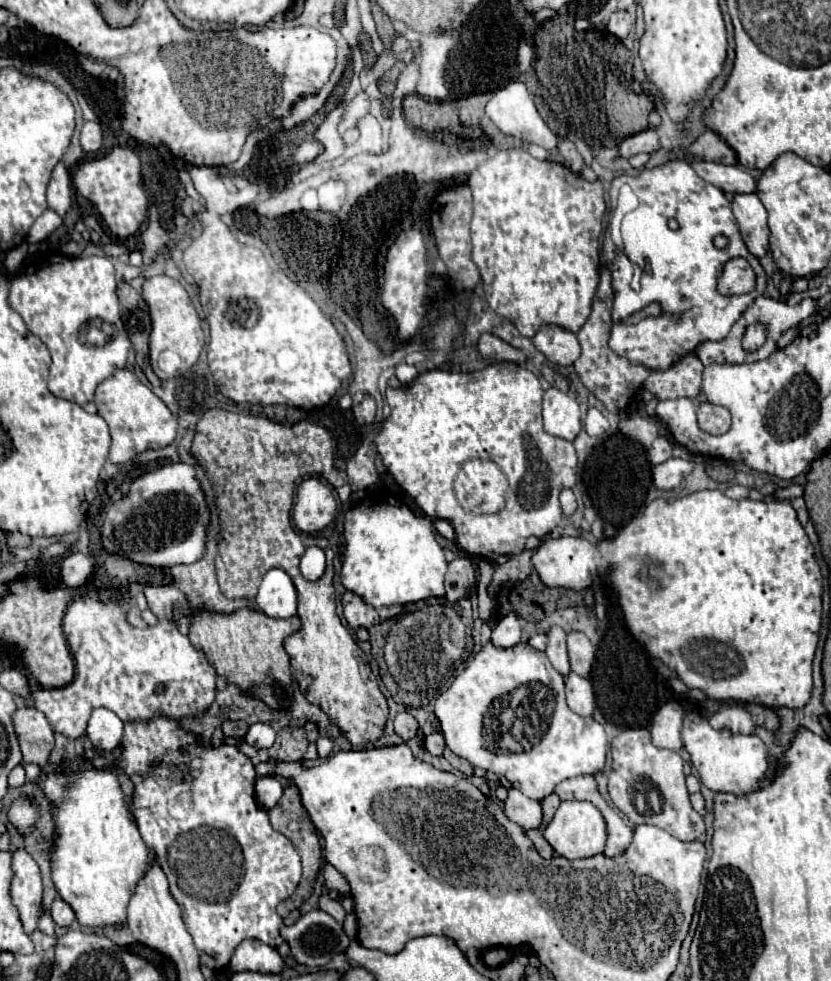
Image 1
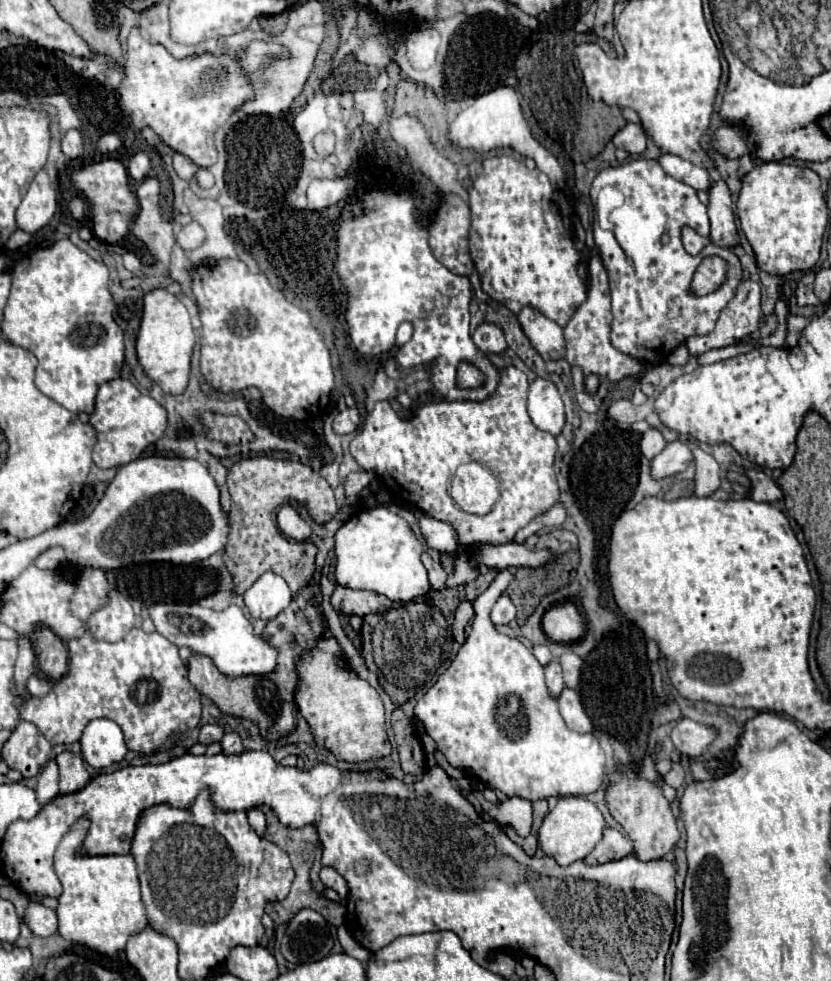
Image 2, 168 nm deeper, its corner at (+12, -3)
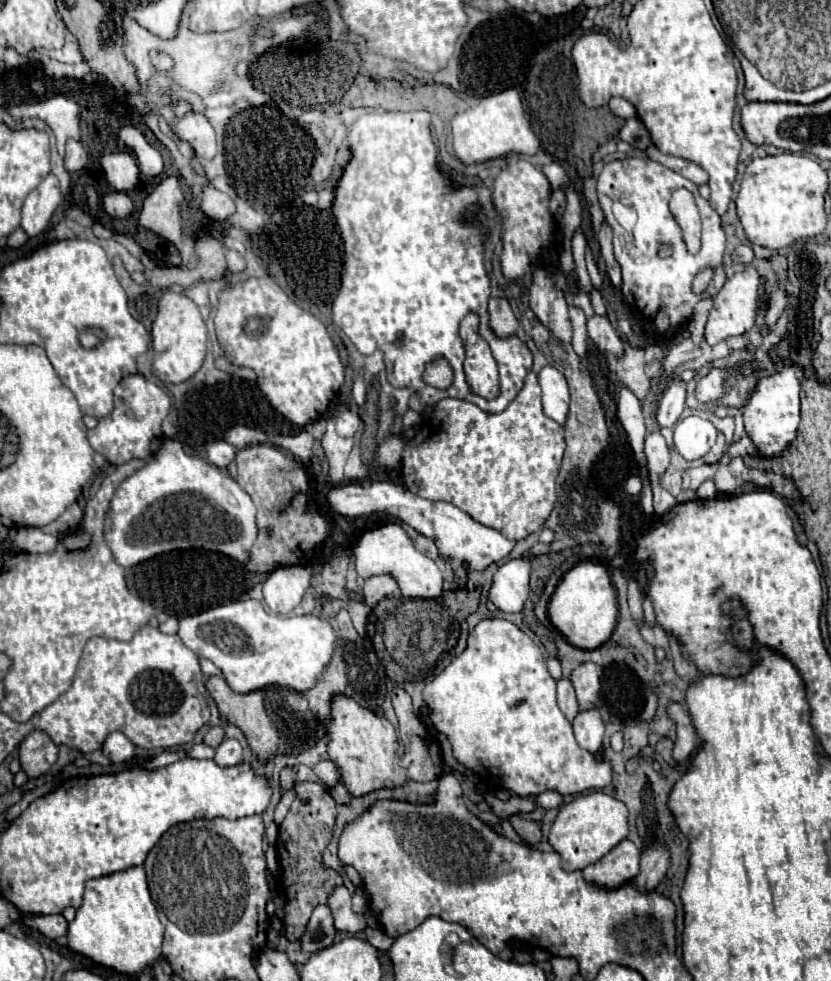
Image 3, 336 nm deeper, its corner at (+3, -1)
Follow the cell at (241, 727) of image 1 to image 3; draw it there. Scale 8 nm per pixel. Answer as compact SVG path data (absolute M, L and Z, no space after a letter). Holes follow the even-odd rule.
M220 725L210 727L210 729L206 731L206 735L204 735L204 743L210 745L210 747L218 747L222 741L224 741L224 729L222 729Z

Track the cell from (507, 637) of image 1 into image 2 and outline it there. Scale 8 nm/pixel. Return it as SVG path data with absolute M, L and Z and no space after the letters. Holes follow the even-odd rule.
M501 595L499 599L497 599L497 603L493 605L493 609L491 609L491 621L495 623L495 625L507 625L509 621L513 621L515 619L515 605L511 603L511 599L509 599L509 595Z

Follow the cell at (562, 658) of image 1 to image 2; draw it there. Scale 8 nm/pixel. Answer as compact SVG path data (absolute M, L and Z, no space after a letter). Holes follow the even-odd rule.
M549 663L549 665L545 667L545 679L547 679L549 693L551 693L553 697L559 697L561 691L565 689L563 675L561 675L561 665L559 665L559 663Z

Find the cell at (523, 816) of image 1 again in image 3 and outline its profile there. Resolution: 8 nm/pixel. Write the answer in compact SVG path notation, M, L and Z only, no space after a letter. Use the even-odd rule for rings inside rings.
M546 791L546 793L542 793L542 795L538 795L538 797L534 799L534 803L536 803L538 807L544 807L544 809L558 807L562 801L564 801L562 795L558 795L558 793L554 793L554 791Z

